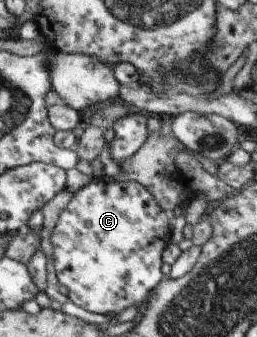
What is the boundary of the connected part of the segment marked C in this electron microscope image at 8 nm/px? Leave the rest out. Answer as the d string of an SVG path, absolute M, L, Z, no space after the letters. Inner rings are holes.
M105 175L100 176L99 180L92 180L87 186L75 192L68 205L60 213L57 223L50 234L55 273L59 283L67 287L68 299L85 310L102 315L116 315L117 313L122 313L128 307L137 307L139 311L143 312L152 291L160 286L162 279L164 279L164 271L162 269L166 265L164 264L164 259L162 259L162 253L168 247L168 243L172 241L172 233L170 233L172 231L172 219L174 219L174 211L164 211L161 204L154 197L154 194L150 193L144 185L136 183L136 181L122 181L122 183L118 183L115 178L109 178Z

